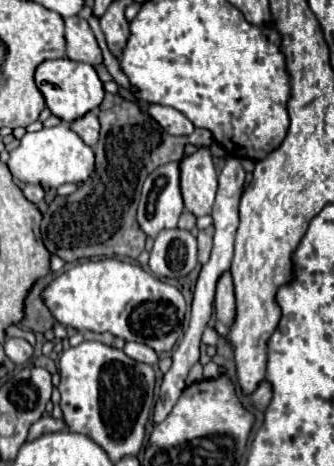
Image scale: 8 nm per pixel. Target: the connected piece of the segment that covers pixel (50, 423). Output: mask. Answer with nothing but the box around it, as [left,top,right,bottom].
[27,414,67,440]

